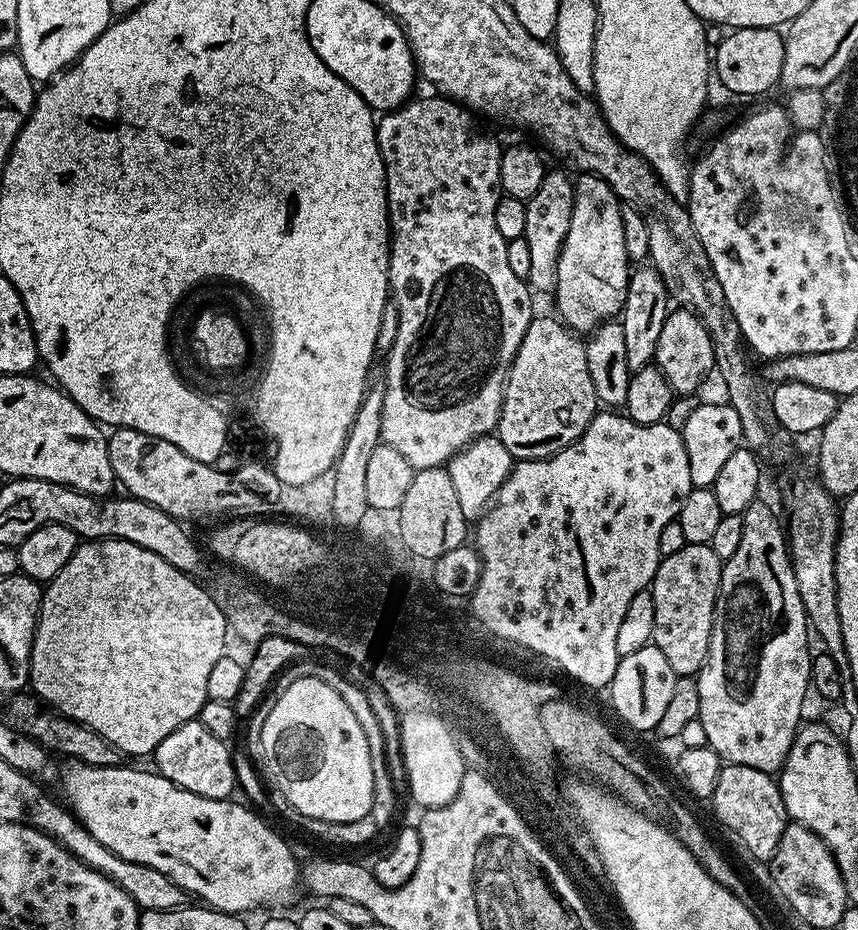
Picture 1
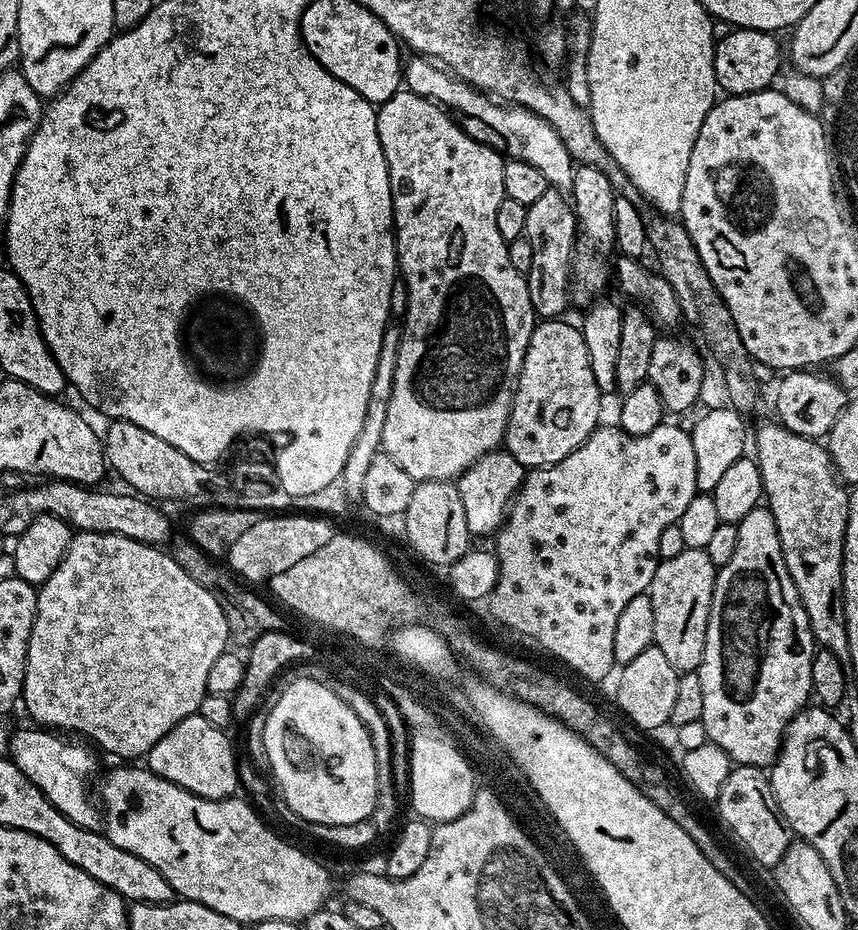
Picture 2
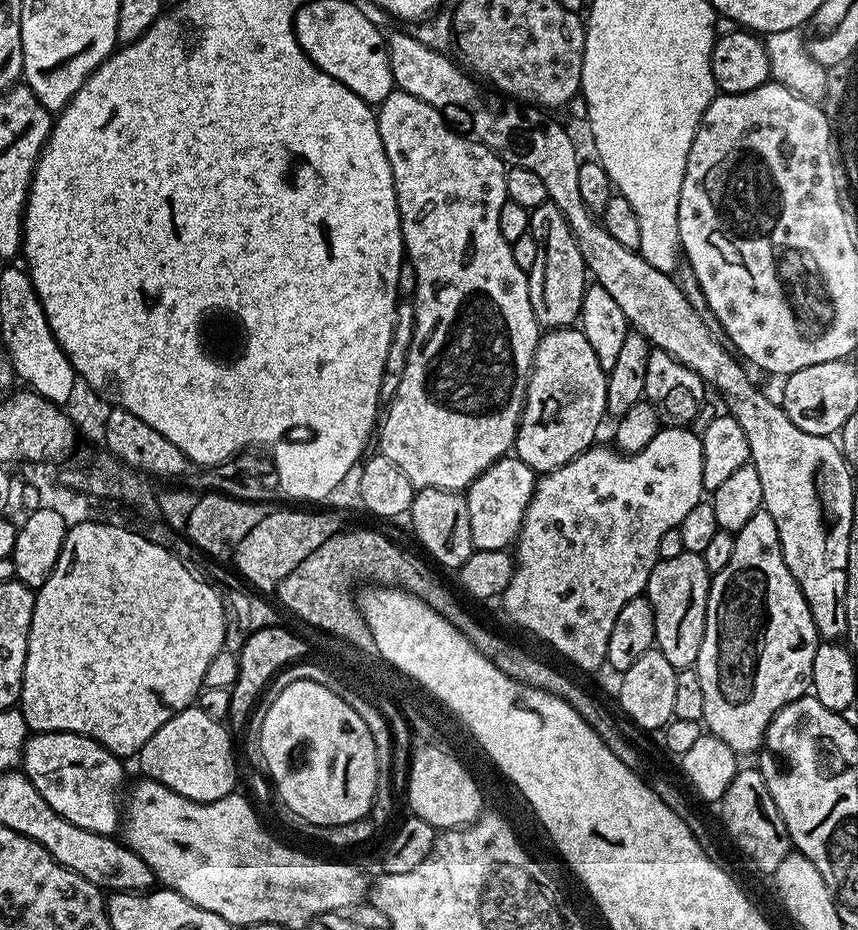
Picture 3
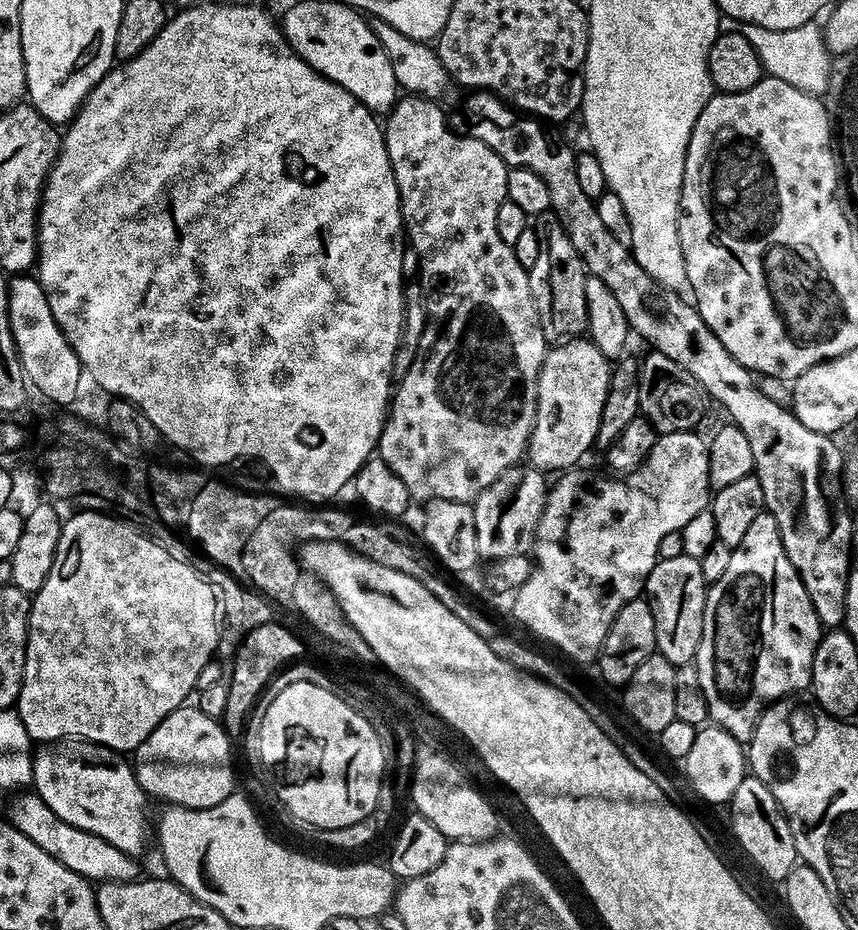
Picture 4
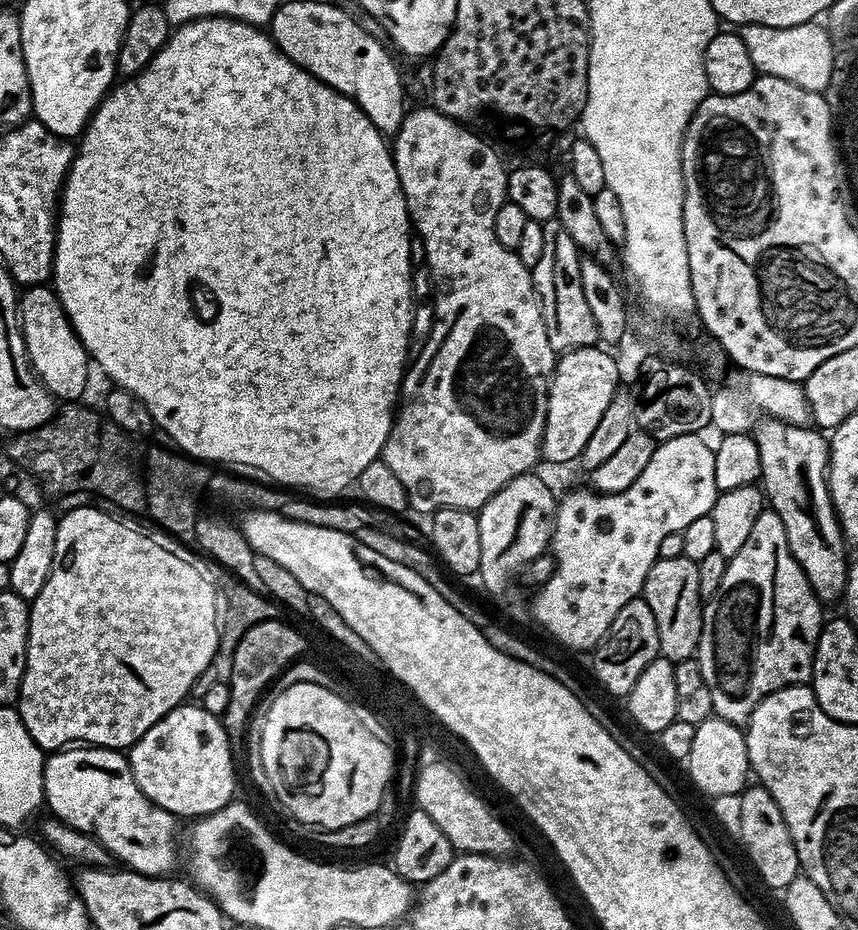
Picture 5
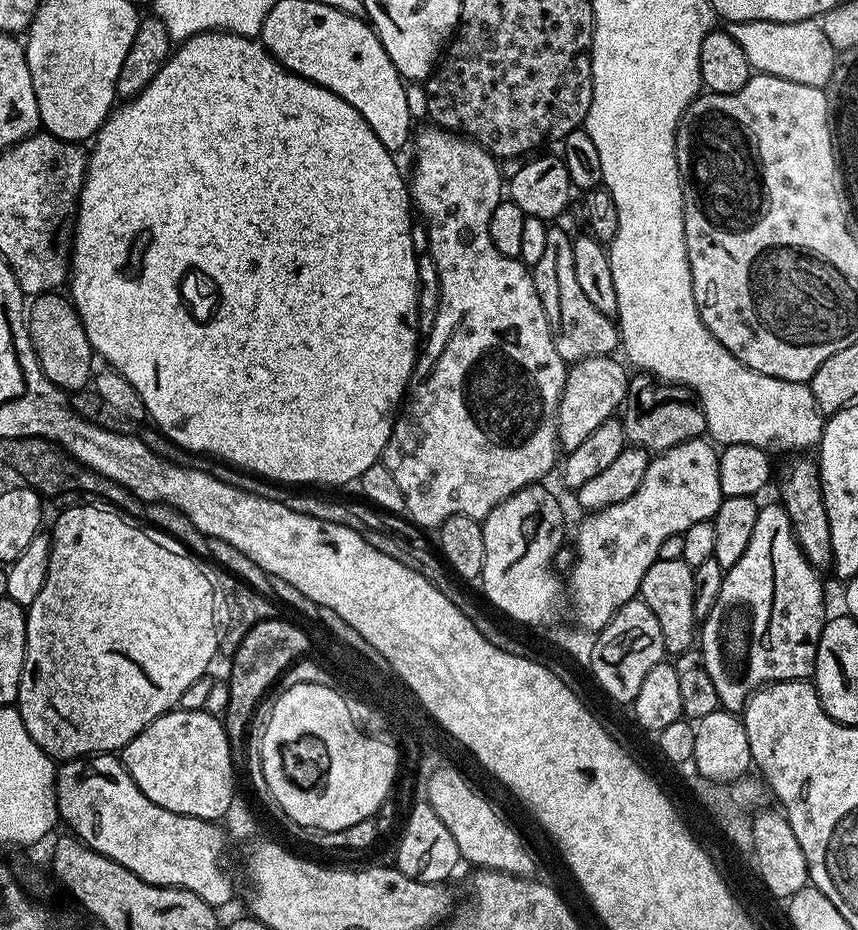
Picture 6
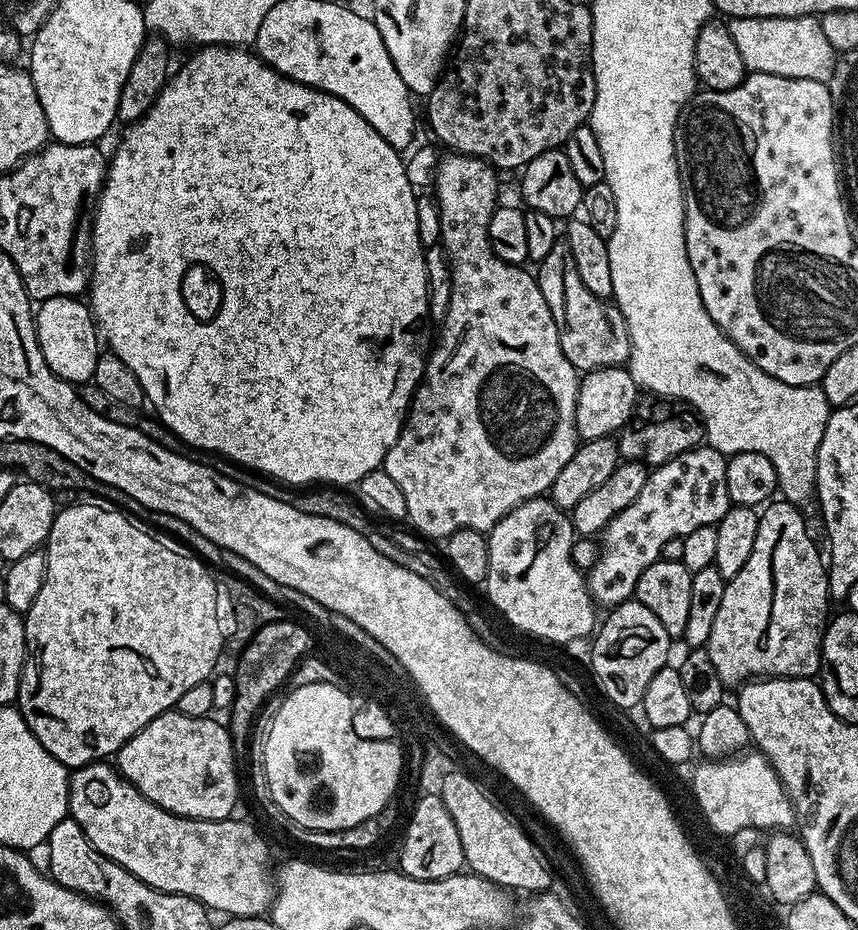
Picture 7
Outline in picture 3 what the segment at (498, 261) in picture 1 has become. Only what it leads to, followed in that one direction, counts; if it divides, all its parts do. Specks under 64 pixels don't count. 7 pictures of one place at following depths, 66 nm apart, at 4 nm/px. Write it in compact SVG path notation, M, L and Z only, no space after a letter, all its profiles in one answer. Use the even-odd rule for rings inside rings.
M399 90L391 92L379 104L376 112L376 125L382 138L382 146L386 150L386 158L390 162L390 170L394 178L396 201L400 211L400 229L404 239L404 251L407 263L412 264L412 272L416 275L416 296L412 300L414 306L414 338L410 342L410 354L406 354L406 371L397 393L387 405L382 419L378 424L378 440L380 436L379 455L390 458L406 478L410 478L413 488L437 488L460 492L467 490L494 462L498 462L513 451L520 415L524 409L524 399L528 389L528 376L532 372L532 359L542 335L540 324L534 318L534 310L530 306L530 290L528 289L528 273L518 270L518 262L514 262L512 245L502 238L502 230L498 230L498 213L507 202L506 165L496 153L491 152L485 144L461 136L455 127L447 124L445 113L440 109L422 102L422 98L414 98L414 94L406 94Z

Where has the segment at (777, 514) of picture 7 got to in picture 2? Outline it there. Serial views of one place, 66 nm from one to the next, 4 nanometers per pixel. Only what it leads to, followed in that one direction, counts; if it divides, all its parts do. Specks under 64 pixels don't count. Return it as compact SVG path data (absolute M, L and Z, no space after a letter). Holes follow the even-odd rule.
M757 506L754 510L750 510L750 514L746 514L746 518L740 520L736 529L738 530L738 546L734 546L734 555L731 556L730 562L719 565L714 582L714 594L710 602L710 618L706 626L706 646L698 669L702 678L702 718L700 721L704 724L709 741L718 745L727 754L733 765L749 764L755 768L767 769L780 755L780 743L784 741L784 731L787 730L789 722L794 719L801 708L809 703L812 696L810 666L812 665L812 655L818 651L818 645L816 639L812 637L806 610L799 600L799 592L795 589L790 571L787 570L786 562L783 560L778 526L775 525L774 514L770 508Z

